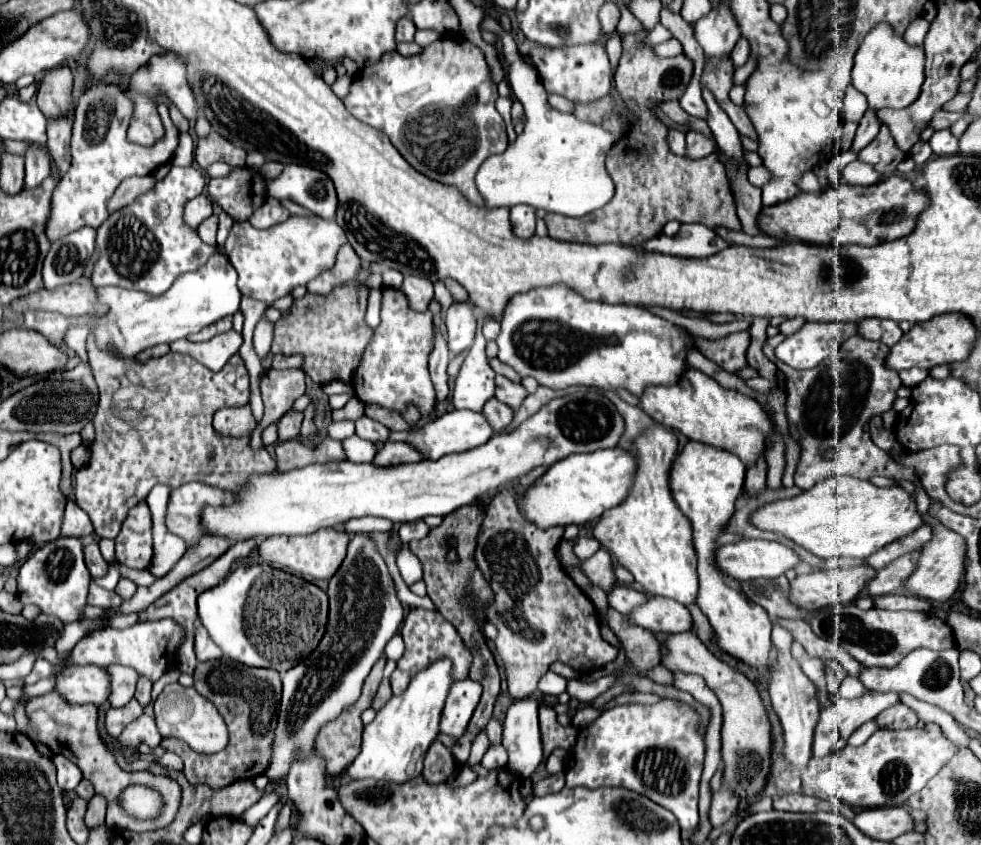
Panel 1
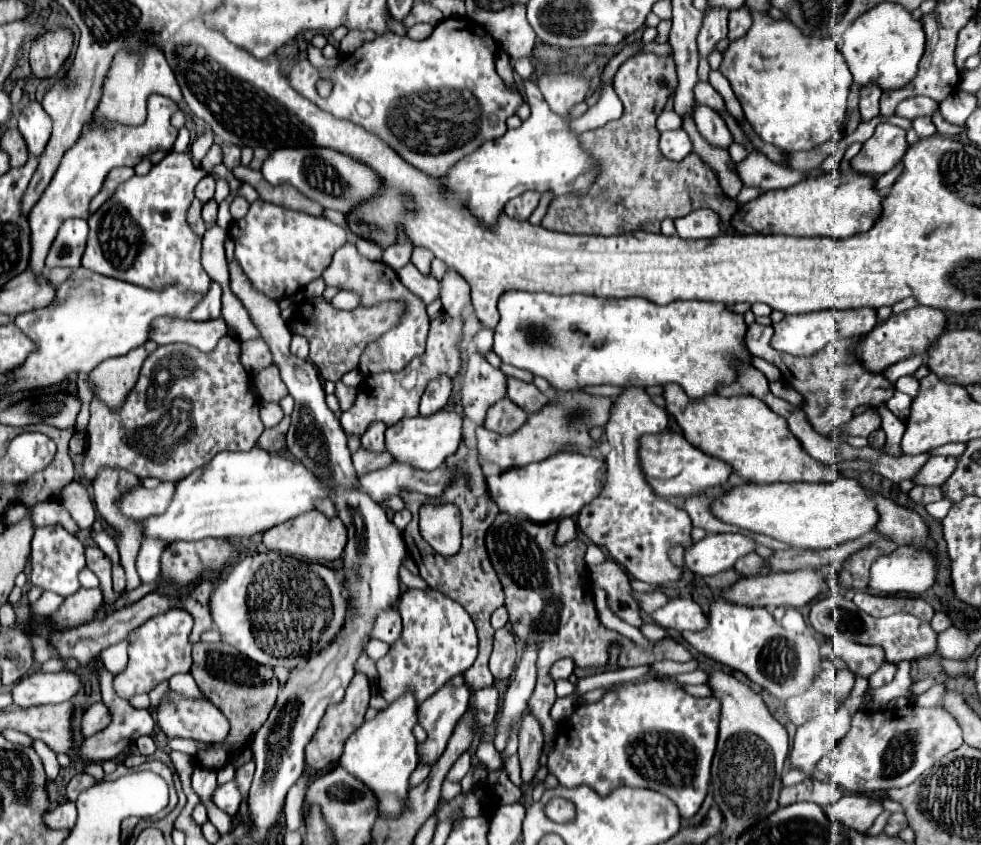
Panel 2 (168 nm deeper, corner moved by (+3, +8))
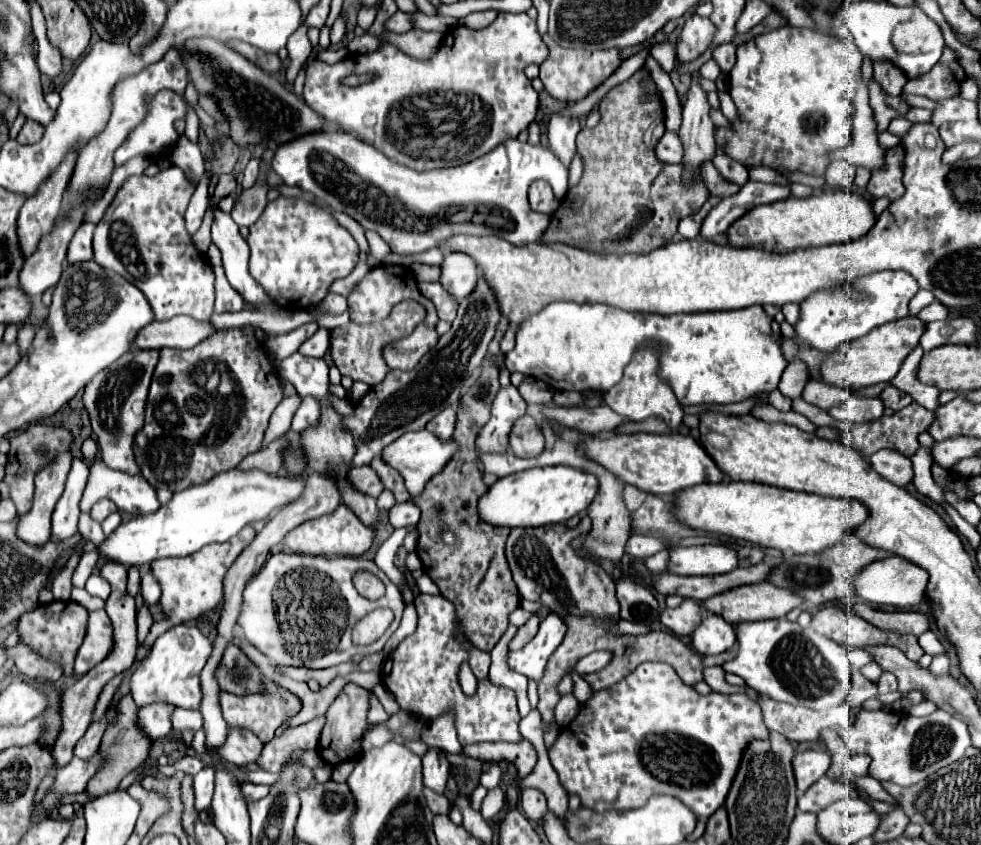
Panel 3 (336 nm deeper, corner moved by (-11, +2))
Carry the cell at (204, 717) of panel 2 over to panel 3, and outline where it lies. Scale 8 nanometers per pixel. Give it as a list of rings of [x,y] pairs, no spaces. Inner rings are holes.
[[[230,729],[224,747],[220,747],[220,755],[238,767],[246,767],[248,763],[258,761],[262,749],[264,743],[252,731]]]

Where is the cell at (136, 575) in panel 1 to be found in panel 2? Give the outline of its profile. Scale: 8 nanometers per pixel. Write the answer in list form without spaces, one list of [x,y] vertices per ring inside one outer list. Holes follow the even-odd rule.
[[[102,531],[102,533],[92,533],[92,537],[94,537],[96,545],[110,557],[110,561],[112,561],[114,565],[118,565],[120,561],[118,561],[118,555],[116,555],[116,543],[114,543],[112,535],[108,535],[106,531]]]

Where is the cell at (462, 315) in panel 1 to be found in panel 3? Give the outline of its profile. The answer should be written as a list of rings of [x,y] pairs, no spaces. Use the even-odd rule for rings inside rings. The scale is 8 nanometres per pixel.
[[[460,251],[444,253],[440,269],[440,283],[444,289],[448,289],[448,293],[452,293],[456,299],[464,299],[472,293],[478,279],[478,265],[470,255]]]

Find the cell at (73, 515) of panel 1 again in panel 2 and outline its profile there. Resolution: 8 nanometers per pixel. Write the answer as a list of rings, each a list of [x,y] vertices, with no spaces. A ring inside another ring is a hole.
[[[72,481],[70,485],[66,485],[58,497],[58,501],[68,509],[68,513],[72,515],[72,519],[76,521],[76,525],[80,529],[90,529],[94,519],[96,519],[96,509],[94,503],[88,495],[88,489],[78,483]]]

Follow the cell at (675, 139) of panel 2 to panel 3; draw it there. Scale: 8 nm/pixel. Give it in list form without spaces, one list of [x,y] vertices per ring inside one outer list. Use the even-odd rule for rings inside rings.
[[[666,131],[664,137],[656,143],[656,157],[664,163],[680,163],[680,159],[682,159],[680,137],[676,133]]]

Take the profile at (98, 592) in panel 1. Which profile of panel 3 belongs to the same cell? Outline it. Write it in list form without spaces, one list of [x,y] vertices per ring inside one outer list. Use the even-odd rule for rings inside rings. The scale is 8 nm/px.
[[[52,601],[46,605],[38,605],[34,611],[20,615],[16,623],[16,633],[20,635],[18,643],[28,645],[46,661],[58,665],[62,669],[62,677],[74,675],[74,659],[86,637],[88,627],[88,609],[76,601]]]

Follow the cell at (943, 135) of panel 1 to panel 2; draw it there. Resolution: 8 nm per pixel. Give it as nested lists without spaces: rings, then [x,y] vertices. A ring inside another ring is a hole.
[[[918,117],[912,121],[912,125],[914,125],[914,131],[918,133],[918,137],[922,137],[922,139],[936,135],[936,125],[928,117]]]

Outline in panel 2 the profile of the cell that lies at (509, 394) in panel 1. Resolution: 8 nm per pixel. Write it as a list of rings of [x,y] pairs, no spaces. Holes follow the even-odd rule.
[[[508,377],[508,399],[514,401],[516,405],[520,405],[526,413],[534,413],[534,409],[538,409],[538,405],[542,405],[542,401],[546,401],[546,395],[540,393],[532,383]]]

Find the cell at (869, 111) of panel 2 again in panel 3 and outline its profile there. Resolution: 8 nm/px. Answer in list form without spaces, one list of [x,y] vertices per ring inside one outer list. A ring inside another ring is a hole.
[[[876,61],[874,63],[874,79],[890,95],[900,95],[904,83],[908,81],[904,71],[900,71],[892,61],[890,63],[888,61]]]

